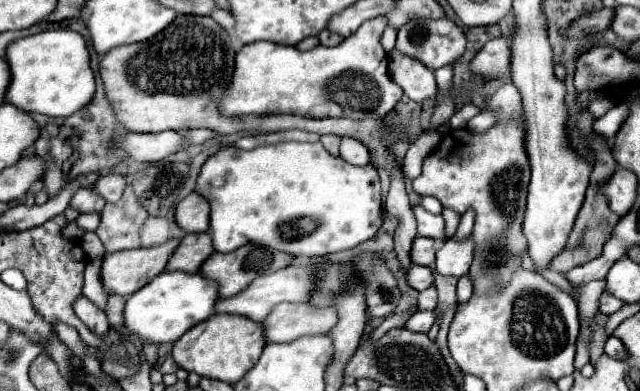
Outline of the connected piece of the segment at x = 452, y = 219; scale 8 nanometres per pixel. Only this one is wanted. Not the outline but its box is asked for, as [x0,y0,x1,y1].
[441,209,461,237]

